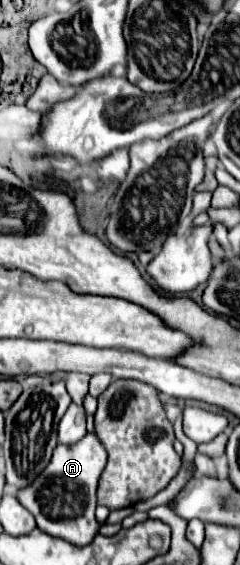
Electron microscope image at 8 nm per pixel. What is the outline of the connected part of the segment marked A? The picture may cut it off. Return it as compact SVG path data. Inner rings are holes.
M86 433L86 437L74 445L58 445L54 449L52 461L50 465L36 477L36 481L32 485L28 485L26 489L18 491L18 501L34 515L38 527L54 537L62 537L64 541L72 543L72 545L88 545L92 541L92 537L96 537L98 529L102 527L102 523L96 521L96 487L98 487L98 479L102 475L102 469L106 467L106 449L100 445L96 433Z

